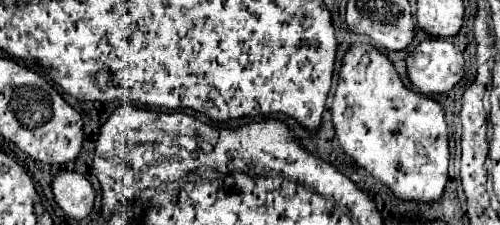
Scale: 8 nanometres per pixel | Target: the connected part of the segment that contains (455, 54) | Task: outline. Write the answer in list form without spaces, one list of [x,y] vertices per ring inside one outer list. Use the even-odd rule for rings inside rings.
[[[424,39],[408,57],[408,75],[420,93],[450,91],[464,75],[462,51],[448,39]]]

